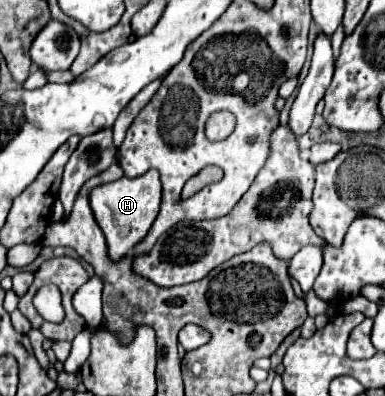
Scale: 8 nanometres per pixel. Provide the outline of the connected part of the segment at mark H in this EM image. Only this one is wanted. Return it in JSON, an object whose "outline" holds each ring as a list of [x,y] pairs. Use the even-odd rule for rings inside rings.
{"outline":[[[147,170],[137,178],[123,176],[115,182],[93,188],[91,208],[95,212],[97,224],[105,234],[109,258],[113,258],[113,262],[119,262],[121,258],[129,256],[131,250],[147,236],[149,228],[153,226],[159,214],[159,206],[161,206],[161,180],[157,170]]]}

